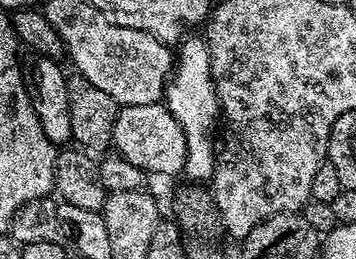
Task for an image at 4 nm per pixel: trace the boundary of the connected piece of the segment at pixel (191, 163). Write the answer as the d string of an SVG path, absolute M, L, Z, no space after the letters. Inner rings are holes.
M185 37L178 46L178 61L175 63L166 91L166 105L178 120L186 136L186 164L182 174L185 179L196 184L204 184L216 170L218 153L218 119L221 117L220 101L216 95L216 85L210 68L208 43L203 37ZM217 122L217 130L216 130Z

